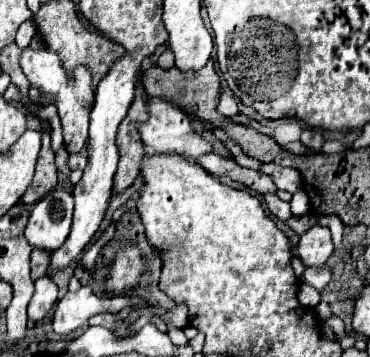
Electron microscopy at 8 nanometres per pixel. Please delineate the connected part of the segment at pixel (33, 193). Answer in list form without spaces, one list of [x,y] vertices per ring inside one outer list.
[[[49,129],[41,131],[43,137],[43,147],[39,153],[39,161],[37,161],[37,171],[35,177],[29,185],[29,189],[23,195],[23,203],[25,205],[33,205],[37,203],[43,195],[47,195],[55,185],[57,185],[57,169],[55,169],[55,153],[51,151],[51,137],[49,137]]]

